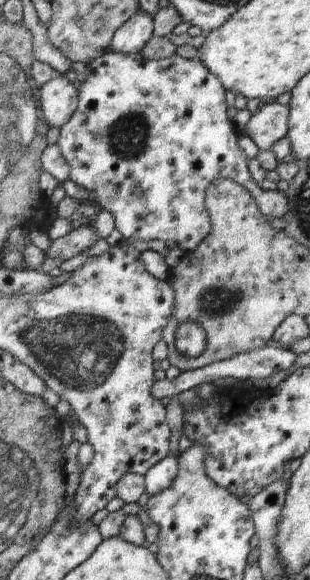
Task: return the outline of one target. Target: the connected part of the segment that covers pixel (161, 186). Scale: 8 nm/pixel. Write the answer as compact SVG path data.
M112 51L99 53L99 57L92 60L86 66L84 73L84 82L77 90L78 103L74 114L70 120L59 129L59 138L57 146L62 154L62 157L70 166L69 179L76 182L78 186L89 191L90 202L97 203L102 209L109 210L115 218L116 230L128 243L135 241L151 241L151 240L171 240L176 242L177 246L184 252L194 251L210 234L212 229L209 213L205 209L205 189L217 181L218 178L229 179L242 186L254 199L260 213L266 218L283 218L287 212L287 202L285 194L276 189L259 188L251 179L251 174L248 169L247 156L244 155L239 148L239 131L234 126L234 123L228 118L226 91L218 78L214 77L198 60L186 60L178 55L170 56L166 59L158 61L145 60L140 53L134 55L122 55Z

